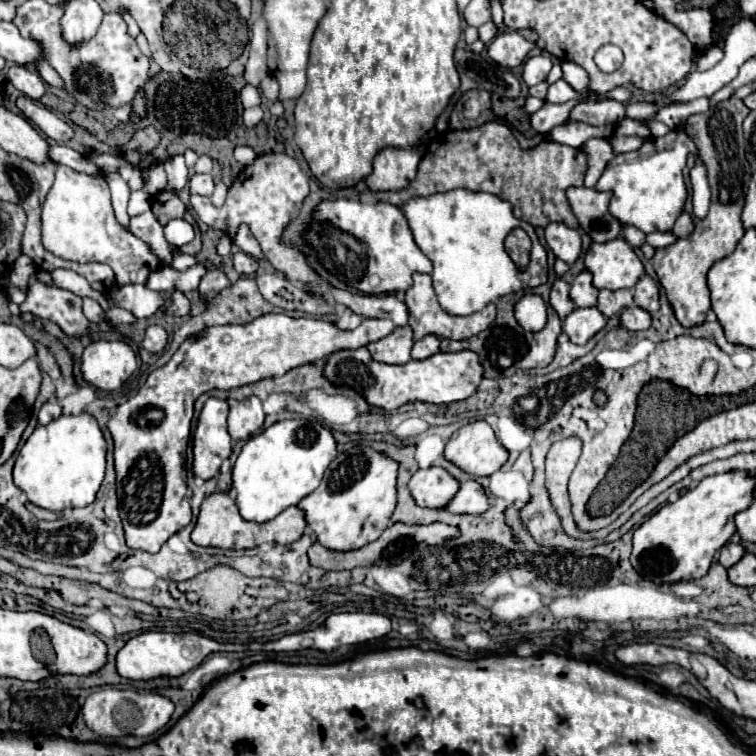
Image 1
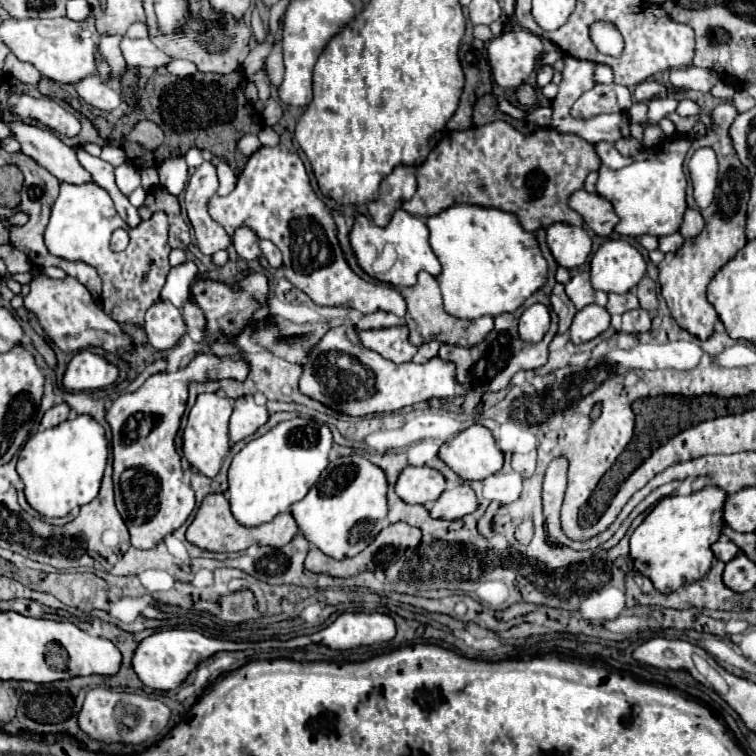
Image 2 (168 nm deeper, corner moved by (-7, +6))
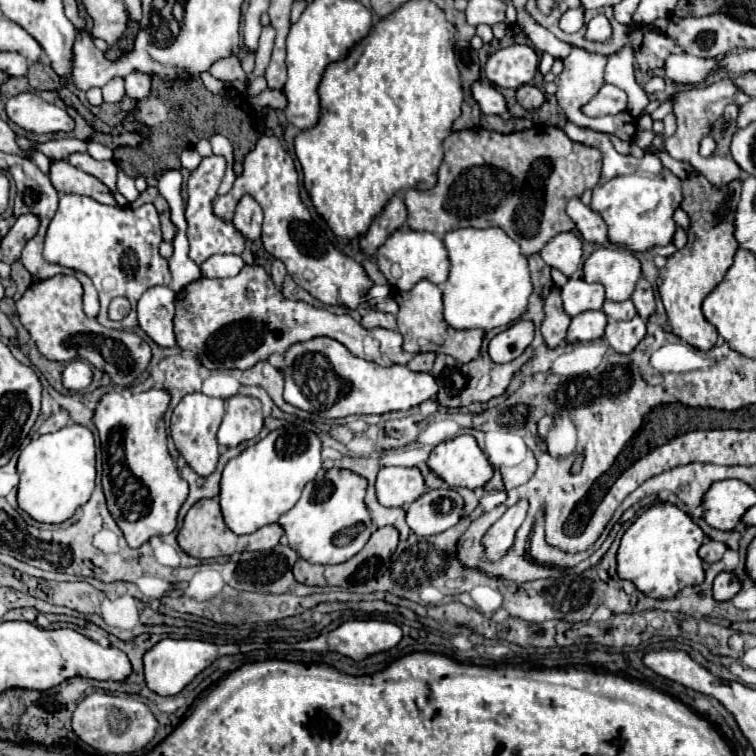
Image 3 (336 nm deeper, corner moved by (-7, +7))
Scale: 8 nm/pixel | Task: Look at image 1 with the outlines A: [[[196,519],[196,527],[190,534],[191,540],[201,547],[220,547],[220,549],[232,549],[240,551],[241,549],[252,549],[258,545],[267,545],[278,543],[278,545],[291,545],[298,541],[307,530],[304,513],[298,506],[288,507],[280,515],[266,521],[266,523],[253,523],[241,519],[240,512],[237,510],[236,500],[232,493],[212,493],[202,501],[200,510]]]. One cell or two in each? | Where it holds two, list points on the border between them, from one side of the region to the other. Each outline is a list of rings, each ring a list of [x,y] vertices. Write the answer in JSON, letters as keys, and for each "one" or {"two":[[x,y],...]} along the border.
{"A":"one"}

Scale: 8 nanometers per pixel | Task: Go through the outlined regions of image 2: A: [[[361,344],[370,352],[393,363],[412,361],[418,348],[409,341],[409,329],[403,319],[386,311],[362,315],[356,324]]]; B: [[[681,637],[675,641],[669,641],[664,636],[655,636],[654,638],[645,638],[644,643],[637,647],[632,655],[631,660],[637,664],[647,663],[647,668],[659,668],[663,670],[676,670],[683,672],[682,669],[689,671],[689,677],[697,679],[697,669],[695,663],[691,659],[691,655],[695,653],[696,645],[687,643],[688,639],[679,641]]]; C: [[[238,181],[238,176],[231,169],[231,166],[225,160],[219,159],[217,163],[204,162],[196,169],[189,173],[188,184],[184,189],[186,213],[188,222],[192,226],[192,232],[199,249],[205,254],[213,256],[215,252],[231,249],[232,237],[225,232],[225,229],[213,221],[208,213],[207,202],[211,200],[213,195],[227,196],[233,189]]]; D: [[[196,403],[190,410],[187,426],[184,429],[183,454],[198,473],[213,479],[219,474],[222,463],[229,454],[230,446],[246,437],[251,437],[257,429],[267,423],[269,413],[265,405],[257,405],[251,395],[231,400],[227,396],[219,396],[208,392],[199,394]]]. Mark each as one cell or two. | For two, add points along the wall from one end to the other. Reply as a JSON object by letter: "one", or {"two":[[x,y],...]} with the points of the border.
{"A":{"two":[[402,323],[386,328],[358,330]]},"B":"one","C":{"two":[[215,163],[217,176],[216,193]]},"D":{"two":[[233,401],[233,408],[228,421],[228,436],[231,444]]}}

